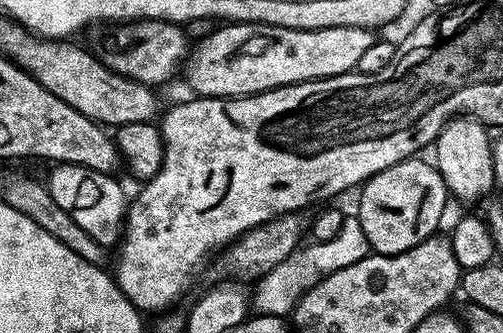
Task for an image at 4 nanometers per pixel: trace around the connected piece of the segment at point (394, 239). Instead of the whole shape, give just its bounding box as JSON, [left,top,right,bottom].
[356,157,450,255]

